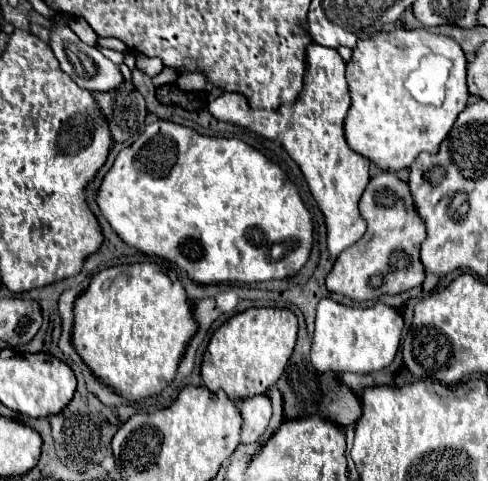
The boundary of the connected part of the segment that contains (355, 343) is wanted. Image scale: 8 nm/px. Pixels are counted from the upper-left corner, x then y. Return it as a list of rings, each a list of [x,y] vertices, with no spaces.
[[[323,298],[317,306],[315,334],[311,344],[311,364],[317,372],[353,372],[353,374],[371,374],[387,368],[399,350],[401,344],[403,318],[395,308],[385,304],[373,304],[367,308],[361,306],[343,306],[331,298]]]

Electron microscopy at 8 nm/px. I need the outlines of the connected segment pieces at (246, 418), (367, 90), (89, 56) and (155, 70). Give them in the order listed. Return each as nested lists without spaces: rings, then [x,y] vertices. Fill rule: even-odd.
[[[265,394],[245,398],[241,402],[241,418],[243,418],[241,444],[257,442],[259,436],[265,432],[265,428],[269,424],[269,418],[271,418],[271,402],[269,402],[269,398]]]
[[[423,28],[393,32],[379,32],[353,50],[353,58],[347,62],[345,78],[349,84],[351,106],[345,116],[345,140],[357,154],[363,154],[385,172],[409,168],[411,162],[421,154],[435,154],[439,144],[449,134],[459,112],[465,108],[469,92],[465,84],[467,60],[459,44],[447,36],[431,34]]]
[[[55,24],[51,28],[51,50],[55,52],[55,58],[59,60],[61,70],[65,74],[69,74],[75,80],[75,84],[83,90],[105,92],[105,90],[115,90],[125,82],[119,66],[115,66],[111,60],[107,60],[97,48],[91,48],[85,42],[81,42],[69,26],[57,26]]]
[[[137,56],[137,68],[141,68],[147,76],[157,76],[165,66],[161,58],[149,58],[149,56]]]

